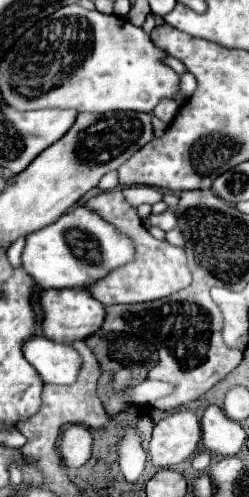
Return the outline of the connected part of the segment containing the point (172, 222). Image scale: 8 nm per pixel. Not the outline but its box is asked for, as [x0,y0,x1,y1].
[146,209,176,231]

